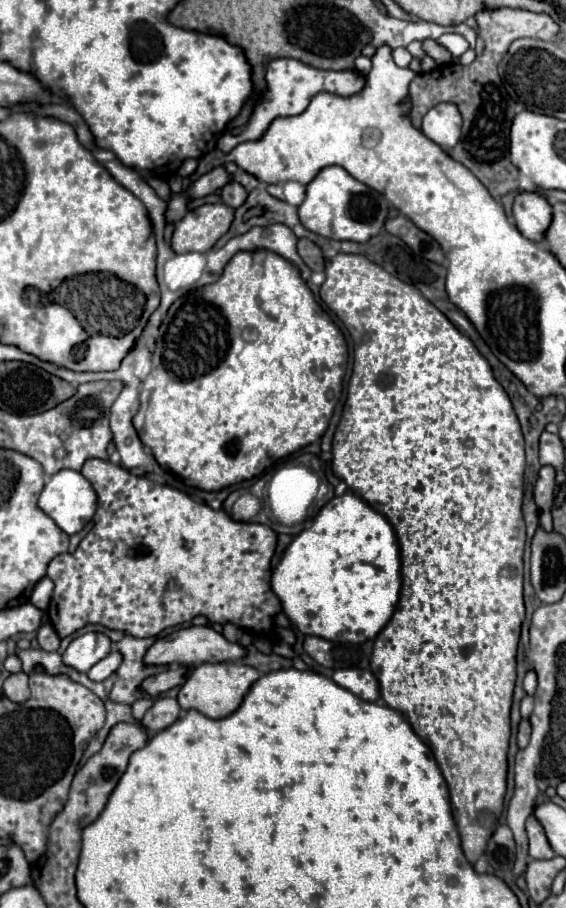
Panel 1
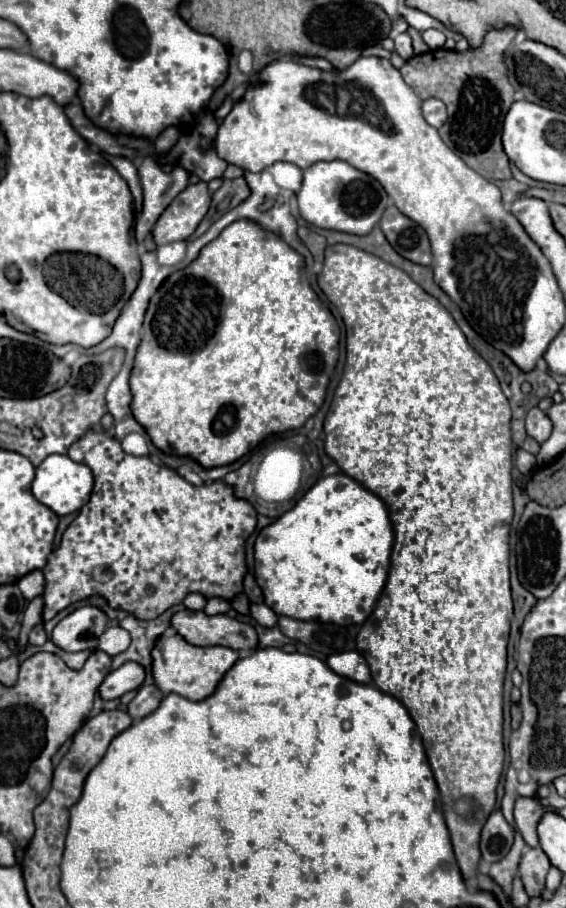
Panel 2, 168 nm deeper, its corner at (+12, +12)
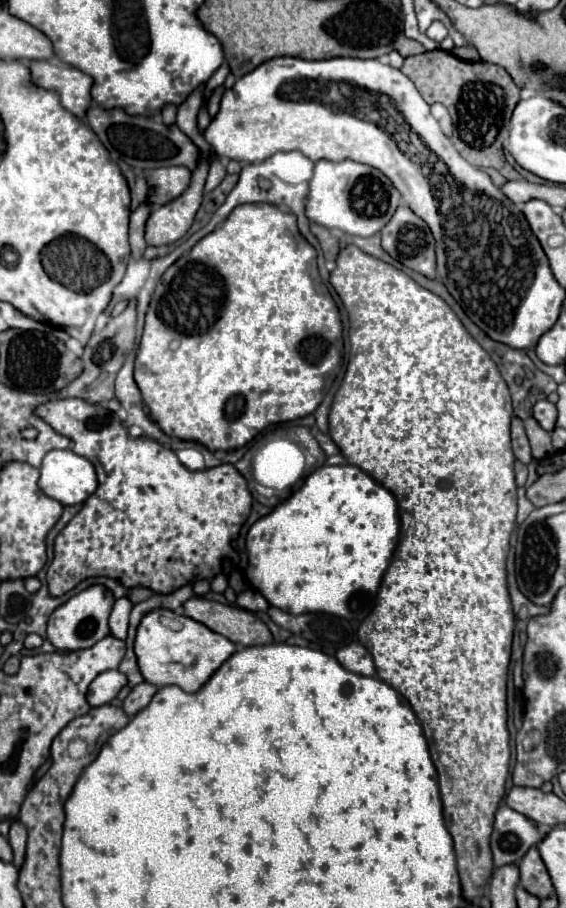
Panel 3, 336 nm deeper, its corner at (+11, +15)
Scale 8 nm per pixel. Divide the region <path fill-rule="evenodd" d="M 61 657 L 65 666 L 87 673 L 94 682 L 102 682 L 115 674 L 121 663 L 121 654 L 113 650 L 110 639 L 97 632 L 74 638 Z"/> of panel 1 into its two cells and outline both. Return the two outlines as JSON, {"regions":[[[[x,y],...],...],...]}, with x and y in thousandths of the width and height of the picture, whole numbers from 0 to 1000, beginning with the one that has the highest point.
{"regions":[[[[154,696],[124,707],[108,721],[110,729],[136,740],[154,741],[166,731],[187,725],[198,715],[200,708],[186,698]]],[[[198,715],[187,725],[171,729],[166,733],[163,733],[163,736],[159,736],[159,738],[155,738],[155,747],[166,751],[180,751],[182,749],[187,749],[187,747],[193,747],[198,742],[203,742],[208,733],[212,733],[212,730],[212,718]]]]}

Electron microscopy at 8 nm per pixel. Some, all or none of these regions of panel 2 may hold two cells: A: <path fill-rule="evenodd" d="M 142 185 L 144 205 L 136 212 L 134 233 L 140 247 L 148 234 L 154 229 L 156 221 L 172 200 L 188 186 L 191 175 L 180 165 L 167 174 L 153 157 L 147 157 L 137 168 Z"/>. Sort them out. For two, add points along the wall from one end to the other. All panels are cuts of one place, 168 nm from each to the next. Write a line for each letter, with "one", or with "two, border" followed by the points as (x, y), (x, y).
A: one

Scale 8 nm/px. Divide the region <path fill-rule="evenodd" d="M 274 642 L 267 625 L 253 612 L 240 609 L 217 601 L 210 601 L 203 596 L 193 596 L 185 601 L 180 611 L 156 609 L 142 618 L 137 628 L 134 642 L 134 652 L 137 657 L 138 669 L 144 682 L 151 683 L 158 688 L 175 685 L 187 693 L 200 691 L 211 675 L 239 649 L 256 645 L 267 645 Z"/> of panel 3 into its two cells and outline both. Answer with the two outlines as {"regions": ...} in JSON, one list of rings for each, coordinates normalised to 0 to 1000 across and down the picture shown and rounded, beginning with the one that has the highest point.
{"regions":[[[[341,656],[323,664],[318,673],[322,677],[357,686],[371,695],[394,699],[428,714],[484,707],[479,696],[459,680],[417,666]]],[[[276,671],[251,681],[242,692],[237,718],[254,751],[279,758],[309,754],[330,763],[353,761],[373,743],[422,715],[420,709],[366,693],[320,673]]]]}

